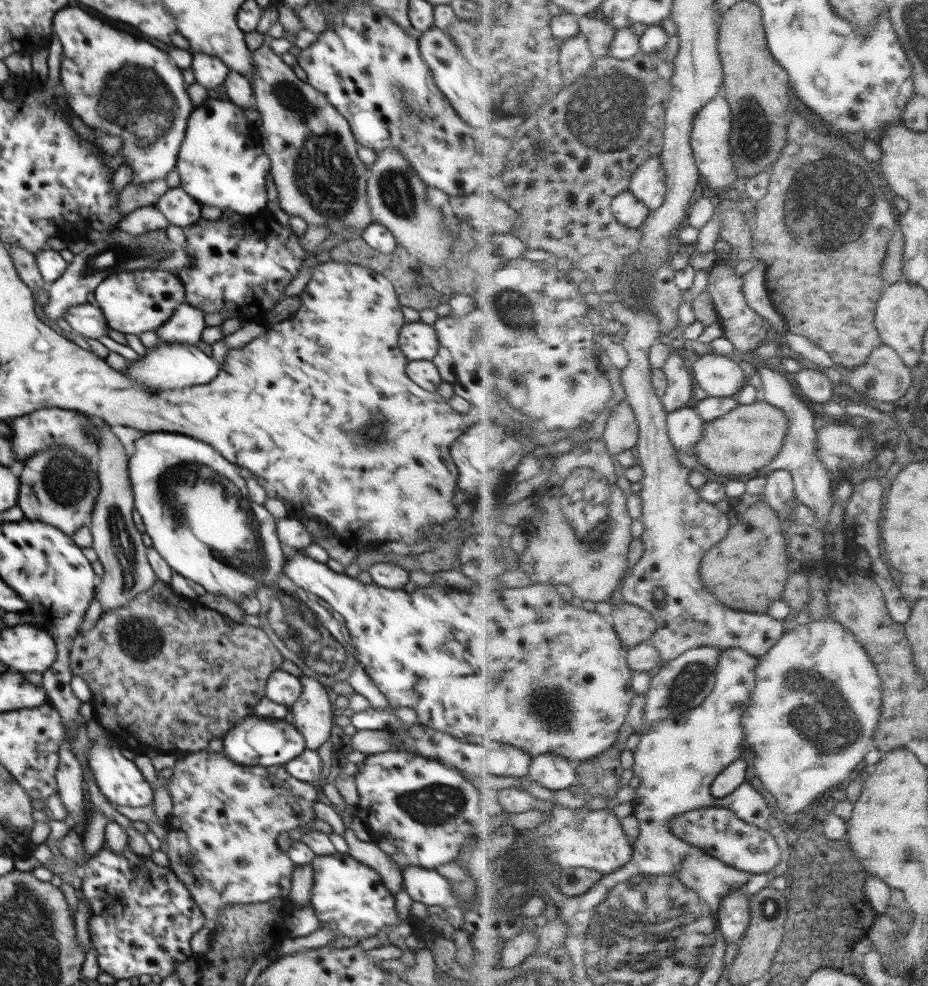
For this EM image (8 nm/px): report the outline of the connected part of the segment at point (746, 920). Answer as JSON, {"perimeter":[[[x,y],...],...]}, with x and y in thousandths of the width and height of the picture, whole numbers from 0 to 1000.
{"perimeter":[[[791,903],[778,916],[775,943],[782,947],[782,955],[795,955],[804,950],[810,932],[809,911],[800,903]]]}

